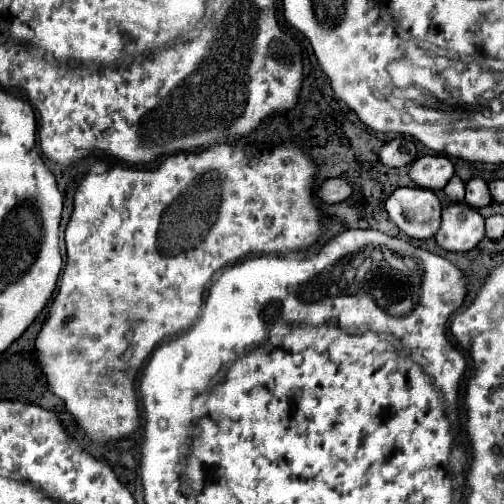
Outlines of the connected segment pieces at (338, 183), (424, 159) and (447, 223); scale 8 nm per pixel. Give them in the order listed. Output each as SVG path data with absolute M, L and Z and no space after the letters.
M327 178L319 186L317 196L325 204L337 204L337 202L347 200L351 196L351 192L353 192L353 188L351 188L351 184L345 178Z
M421 156L409 168L409 178L427 190L441 190L453 178L453 162L447 156Z
M451 204L443 208L441 228L435 236L437 244L449 252L467 252L475 248L483 236L483 216L467 204Z

